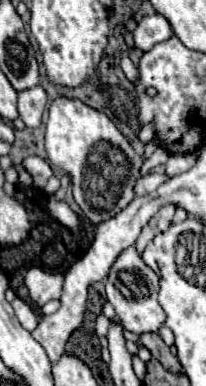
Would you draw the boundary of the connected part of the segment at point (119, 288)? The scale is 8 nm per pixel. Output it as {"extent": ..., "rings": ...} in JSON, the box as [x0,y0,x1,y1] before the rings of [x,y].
{"extent":[106,246,164,334],"rings":[[[134,246],[126,248],[114,262],[108,280],[106,280],[106,300],[114,306],[122,326],[134,334],[158,332],[164,324],[164,310],[158,304],[158,276],[150,270]]]}

